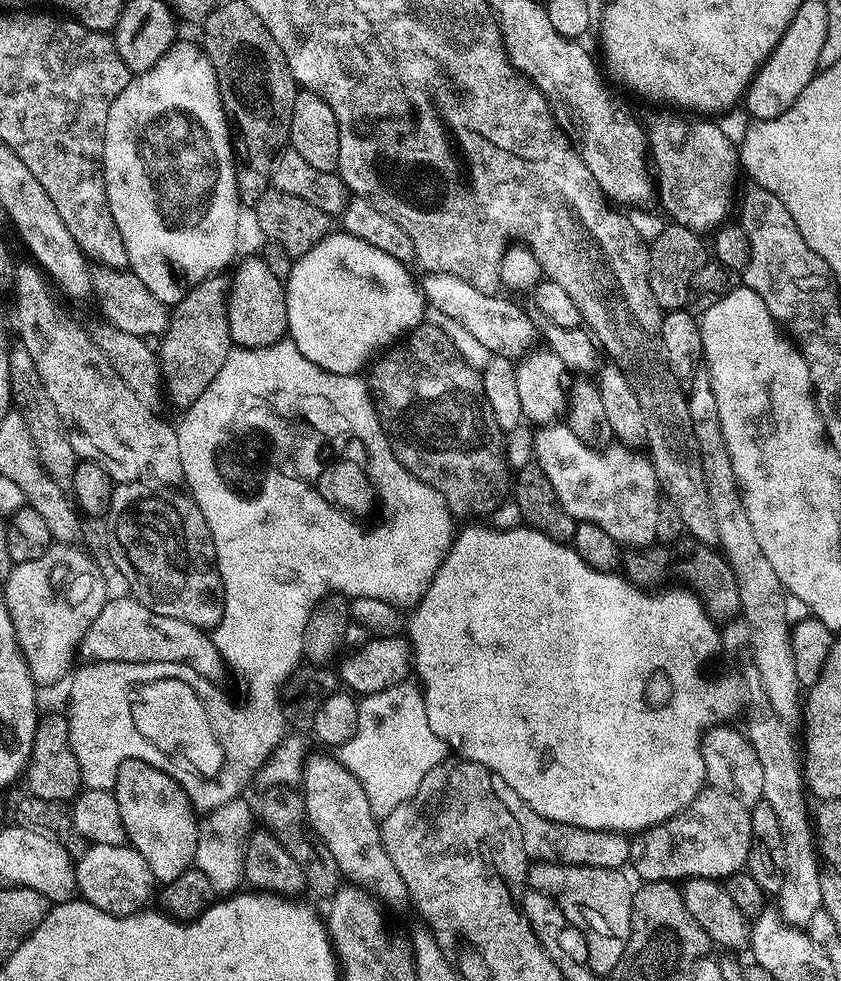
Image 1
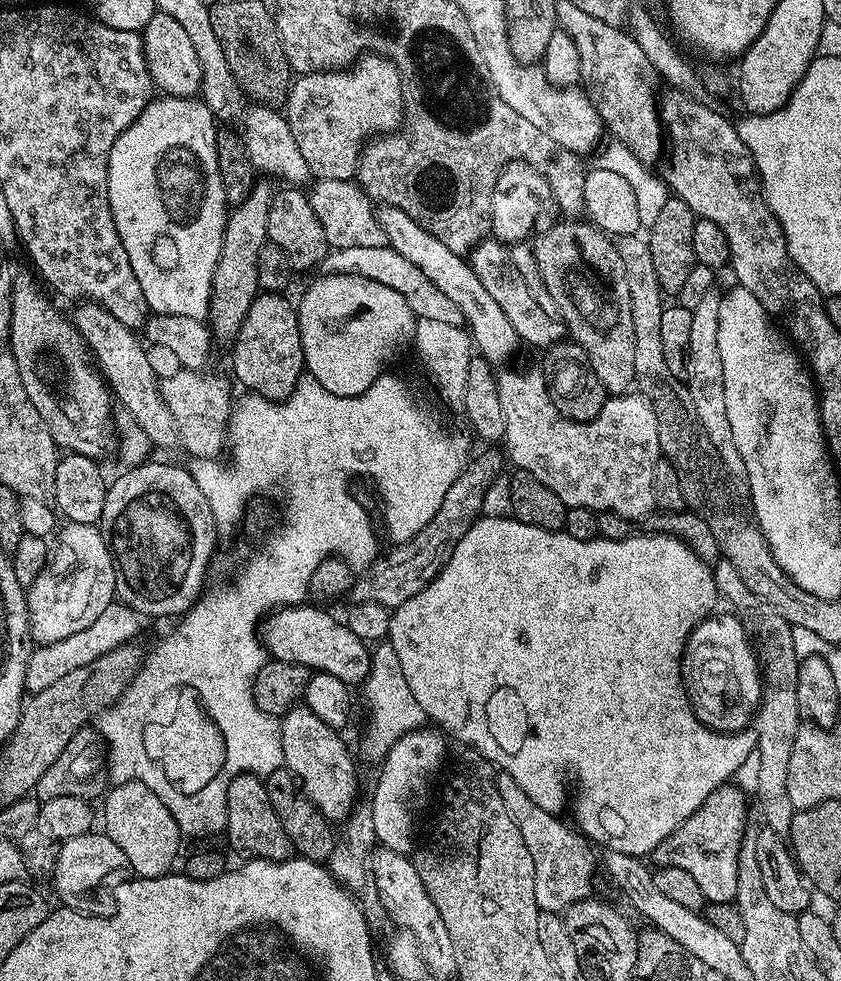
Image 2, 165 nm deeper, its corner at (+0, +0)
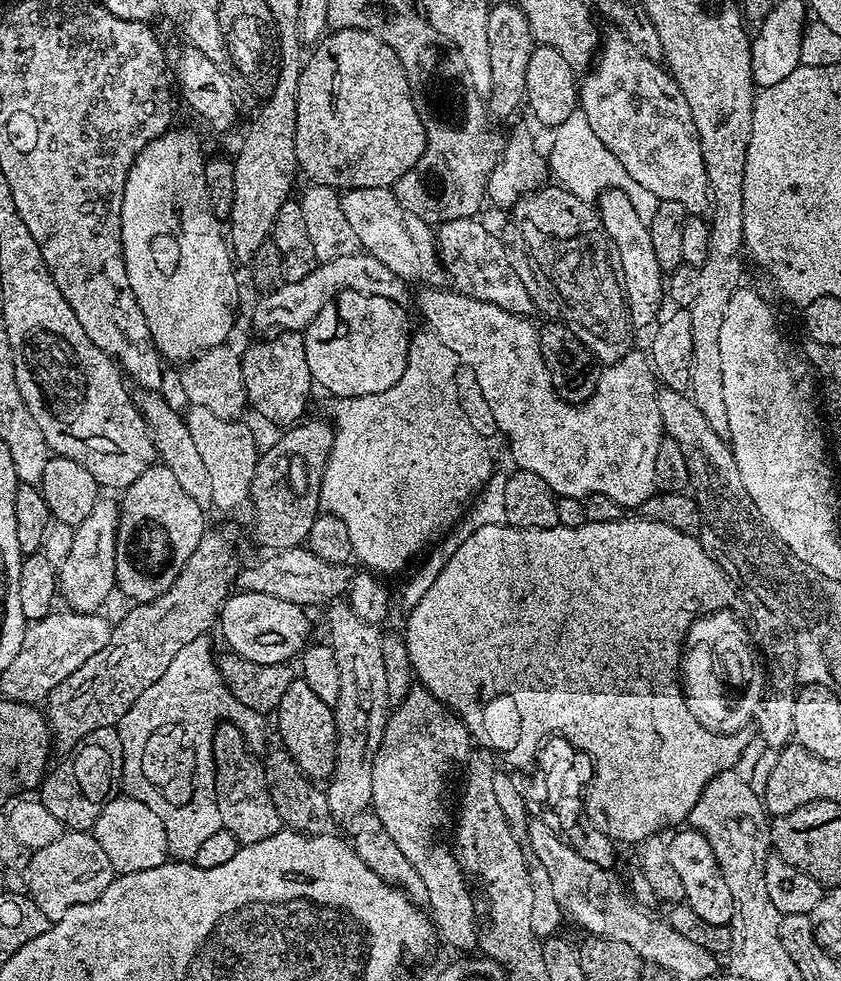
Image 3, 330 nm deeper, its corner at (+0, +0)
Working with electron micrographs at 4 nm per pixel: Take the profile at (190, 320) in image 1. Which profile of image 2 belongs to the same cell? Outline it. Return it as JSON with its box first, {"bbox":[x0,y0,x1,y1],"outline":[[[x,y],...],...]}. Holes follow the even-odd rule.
{"bbox":[206,183,273,341],"outline":[[[257,183],[255,187],[253,187],[251,194],[246,198],[246,202],[235,205],[235,207],[229,211],[228,221],[224,227],[222,250],[218,258],[218,266],[214,270],[212,289],[210,290],[210,298],[208,299],[208,315],[206,320],[210,325],[210,336],[213,341],[235,341],[236,336],[240,332],[242,322],[246,318],[246,310],[250,310],[254,298],[259,296],[262,291],[260,283],[258,282],[258,253],[262,251],[264,244],[269,243],[268,219],[270,218],[272,194],[273,189],[271,187],[267,188],[266,185]]]}

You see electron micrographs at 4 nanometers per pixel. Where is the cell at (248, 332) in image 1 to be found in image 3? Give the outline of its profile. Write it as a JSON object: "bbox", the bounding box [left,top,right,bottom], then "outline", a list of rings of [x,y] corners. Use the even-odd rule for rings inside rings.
{"bbox":[240,332,314,426],"outline":[[[283,332],[273,335],[273,340],[256,344],[242,352],[240,365],[248,404],[264,420],[272,424],[291,426],[305,415],[308,395],[314,389],[310,366],[306,366],[304,338],[300,332]]]}

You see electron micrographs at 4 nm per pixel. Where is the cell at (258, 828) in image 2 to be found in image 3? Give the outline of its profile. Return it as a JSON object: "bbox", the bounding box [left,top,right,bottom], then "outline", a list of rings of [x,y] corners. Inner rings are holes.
{"bbox":[212,726,282,846],"outline":[[[220,726],[212,733],[214,757],[212,786],[220,815],[220,826],[230,834],[234,834],[234,838],[241,846],[266,842],[266,838],[282,831],[278,810],[274,810],[274,802],[270,802],[270,794],[266,790],[266,778],[261,761],[255,760],[248,753],[244,743],[246,737],[236,726]]]}

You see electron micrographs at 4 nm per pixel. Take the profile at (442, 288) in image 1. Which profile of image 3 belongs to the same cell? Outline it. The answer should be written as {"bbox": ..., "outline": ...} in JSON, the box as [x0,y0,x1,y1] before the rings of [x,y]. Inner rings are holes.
{"bbox":[252,250,409,332],"outline":[[[363,250],[344,253],[334,259],[321,261],[306,277],[298,282],[286,282],[268,296],[261,297],[252,314],[252,324],[260,330],[278,332],[302,332],[322,308],[342,292],[361,292],[367,296],[377,296],[393,300],[398,305],[405,303],[409,285],[390,266],[378,262],[378,258],[369,256]]]}

